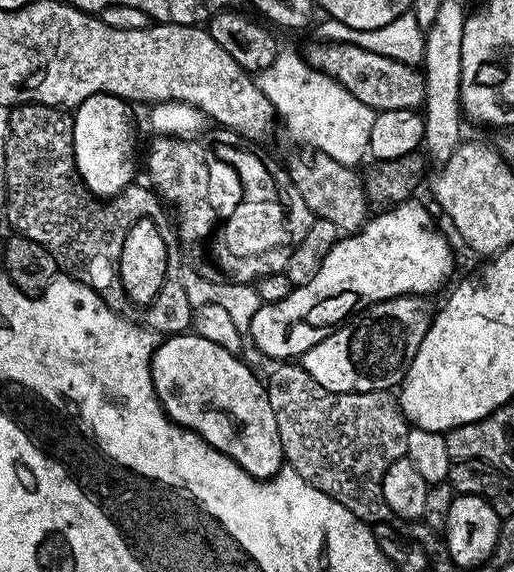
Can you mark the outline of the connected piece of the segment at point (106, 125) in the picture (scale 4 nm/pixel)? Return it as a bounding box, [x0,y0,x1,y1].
[72,95,136,201]

